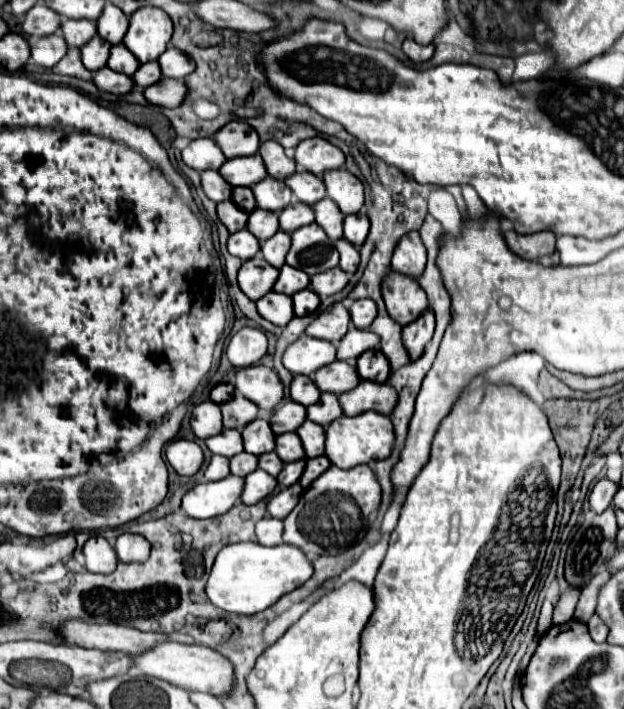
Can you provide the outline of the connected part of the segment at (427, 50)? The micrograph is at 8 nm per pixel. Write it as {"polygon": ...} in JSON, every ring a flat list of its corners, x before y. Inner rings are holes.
{"polygon":[[408,37,402,45,402,51,412,63,424,63,434,55,434,45,418,45,412,37]]}

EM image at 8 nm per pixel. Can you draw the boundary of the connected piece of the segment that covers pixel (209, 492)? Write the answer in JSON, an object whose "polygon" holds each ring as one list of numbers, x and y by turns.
{"polygon":[[228,475,218,483,200,483,184,495,182,509,186,515,196,519,210,519,214,515,228,513,240,499,242,485,244,477,234,475]]}

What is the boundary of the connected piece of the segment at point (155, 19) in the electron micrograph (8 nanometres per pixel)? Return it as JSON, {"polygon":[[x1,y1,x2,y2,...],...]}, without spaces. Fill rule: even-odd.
{"polygon":[[142,7,130,15,130,29,124,45,136,55,140,63,156,61,166,51,172,37,172,21,162,9]]}

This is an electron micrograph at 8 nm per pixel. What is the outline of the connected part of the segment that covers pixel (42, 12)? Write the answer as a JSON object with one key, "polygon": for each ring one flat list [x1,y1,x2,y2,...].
{"polygon":[[44,3,34,5,26,15,22,23,22,31,30,37,46,37,50,33,56,33,60,29,60,15,54,13]]}

